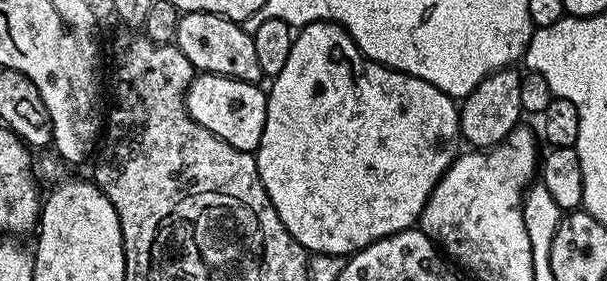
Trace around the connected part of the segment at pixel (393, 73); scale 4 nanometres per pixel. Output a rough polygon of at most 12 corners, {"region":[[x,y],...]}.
{"region":[[295,31],[258,176],[290,236],[411,230],[458,154],[449,94]]}

